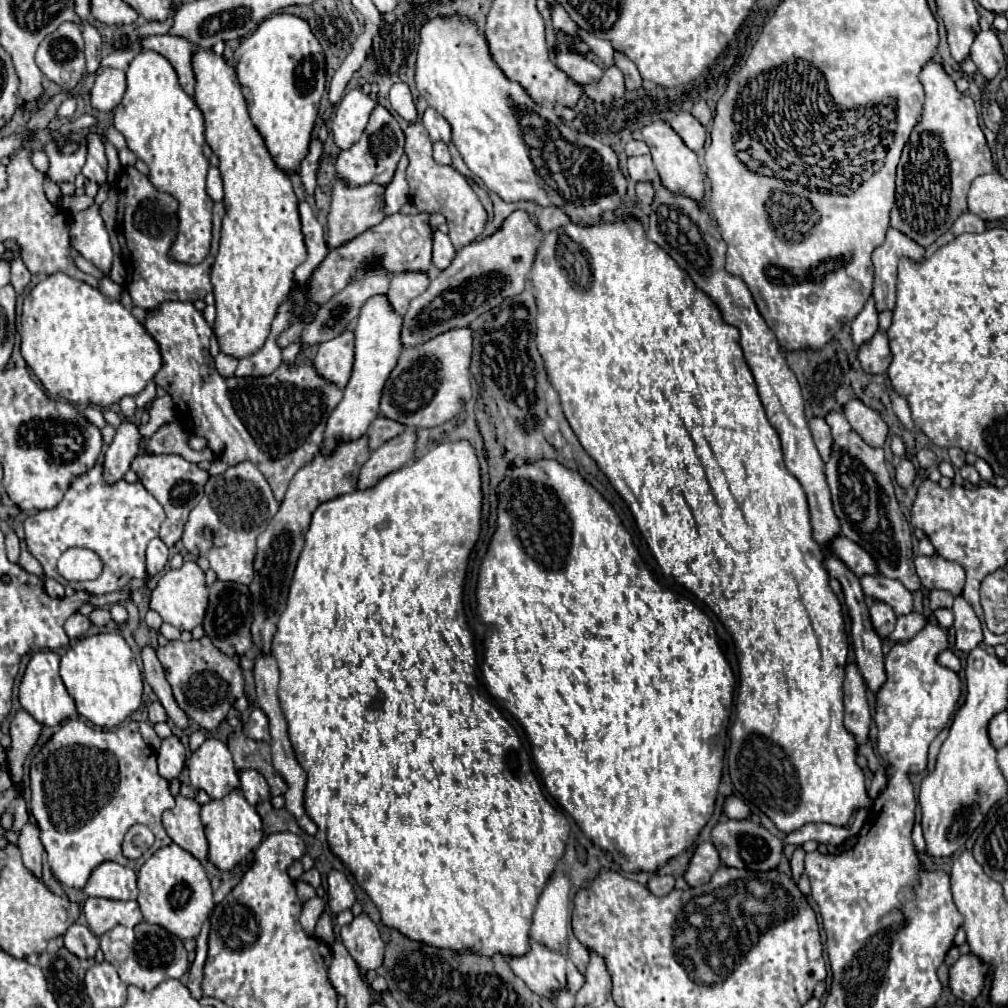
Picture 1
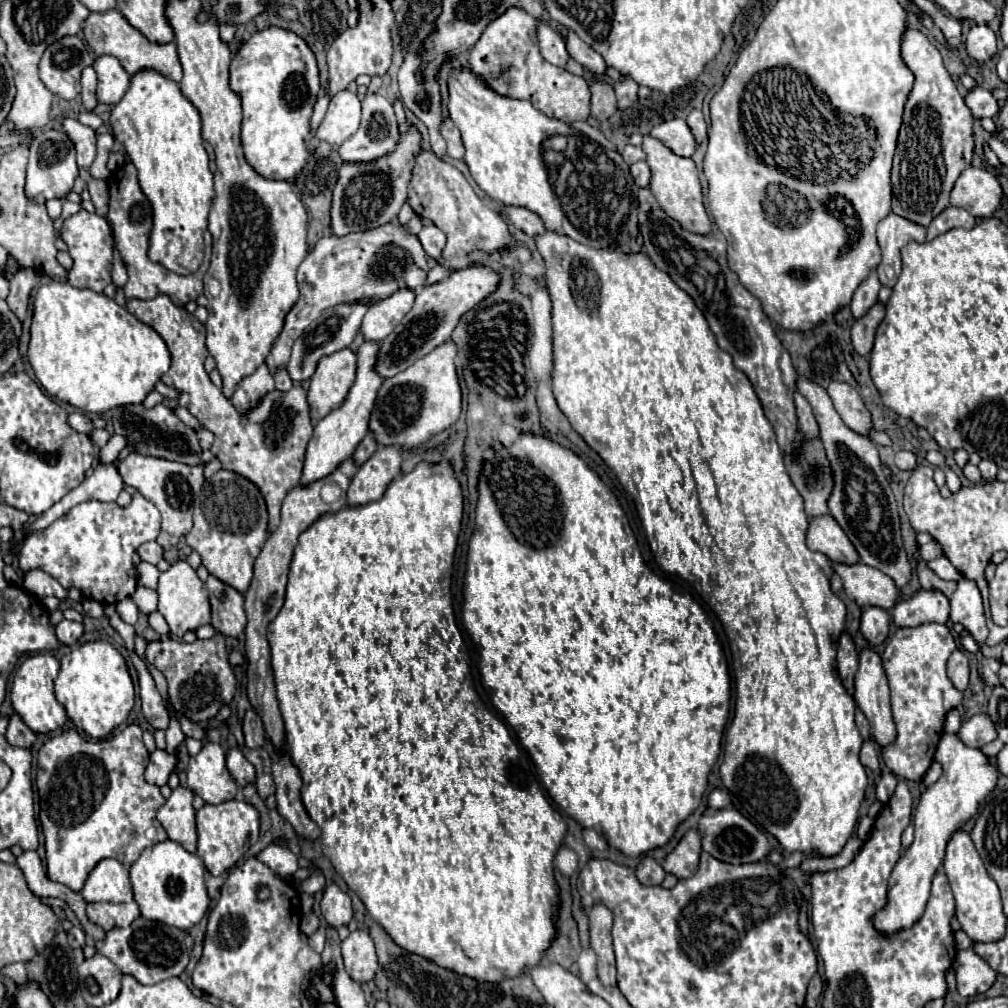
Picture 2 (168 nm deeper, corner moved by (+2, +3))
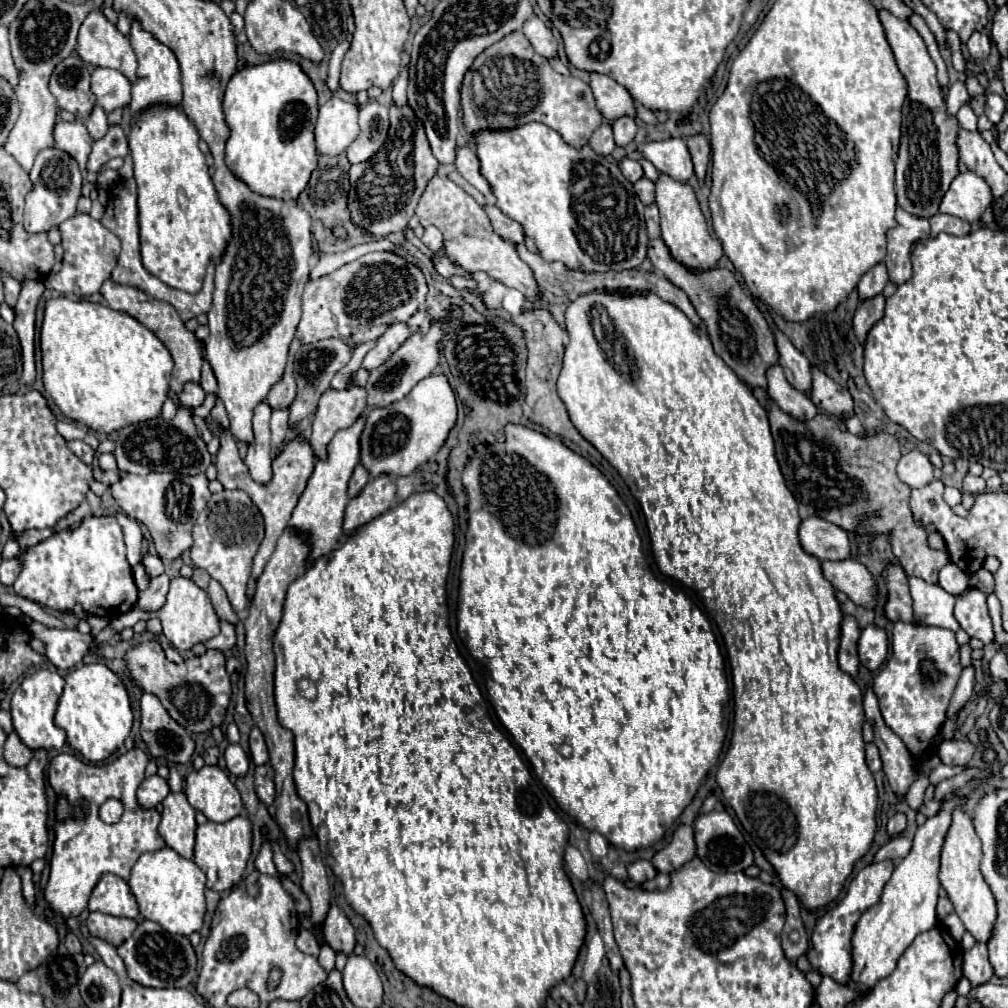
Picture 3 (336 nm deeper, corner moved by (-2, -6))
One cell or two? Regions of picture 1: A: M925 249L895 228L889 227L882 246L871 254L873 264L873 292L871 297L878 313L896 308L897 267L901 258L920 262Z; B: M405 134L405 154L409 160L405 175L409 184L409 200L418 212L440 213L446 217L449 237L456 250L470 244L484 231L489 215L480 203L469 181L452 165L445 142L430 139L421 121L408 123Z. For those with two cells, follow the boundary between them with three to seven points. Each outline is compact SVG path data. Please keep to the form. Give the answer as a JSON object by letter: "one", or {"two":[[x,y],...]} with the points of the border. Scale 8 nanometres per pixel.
{"A":"one","B":{"two":[[433,142],[433,159],[440,164],[450,165]]}}

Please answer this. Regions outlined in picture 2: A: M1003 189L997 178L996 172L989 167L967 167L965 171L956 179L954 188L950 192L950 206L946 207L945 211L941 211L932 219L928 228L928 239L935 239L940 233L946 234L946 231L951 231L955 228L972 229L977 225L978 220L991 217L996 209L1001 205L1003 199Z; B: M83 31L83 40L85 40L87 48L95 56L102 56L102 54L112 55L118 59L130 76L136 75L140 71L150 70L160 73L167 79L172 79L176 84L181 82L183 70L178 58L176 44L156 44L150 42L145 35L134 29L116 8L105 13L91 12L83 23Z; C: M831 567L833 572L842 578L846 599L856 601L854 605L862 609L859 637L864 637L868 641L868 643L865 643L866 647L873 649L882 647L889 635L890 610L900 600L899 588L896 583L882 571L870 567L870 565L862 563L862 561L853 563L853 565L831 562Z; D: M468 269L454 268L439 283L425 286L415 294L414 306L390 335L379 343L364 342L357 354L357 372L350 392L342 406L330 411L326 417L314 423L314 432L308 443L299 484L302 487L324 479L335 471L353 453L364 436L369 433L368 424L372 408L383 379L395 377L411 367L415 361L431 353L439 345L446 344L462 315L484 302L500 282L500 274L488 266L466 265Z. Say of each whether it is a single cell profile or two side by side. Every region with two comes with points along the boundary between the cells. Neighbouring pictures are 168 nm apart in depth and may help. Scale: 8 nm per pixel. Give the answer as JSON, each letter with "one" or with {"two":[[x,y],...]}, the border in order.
{"A":{"two":[[951,205],[965,208],[978,219]]},"B":"one","C":{"two":[[862,609],[865,606],[879,606],[889,611]]},"D":{"two":[[379,343],[373,368],[382,379]]}}

